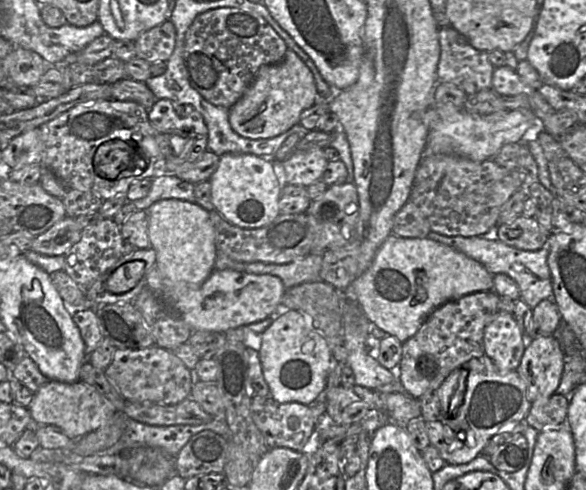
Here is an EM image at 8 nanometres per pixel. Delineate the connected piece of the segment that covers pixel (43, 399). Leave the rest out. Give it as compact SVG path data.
M50 380L34 394L29 411L33 424L55 425L68 437L77 440L102 427L117 409L107 397L84 381L65 383Z

